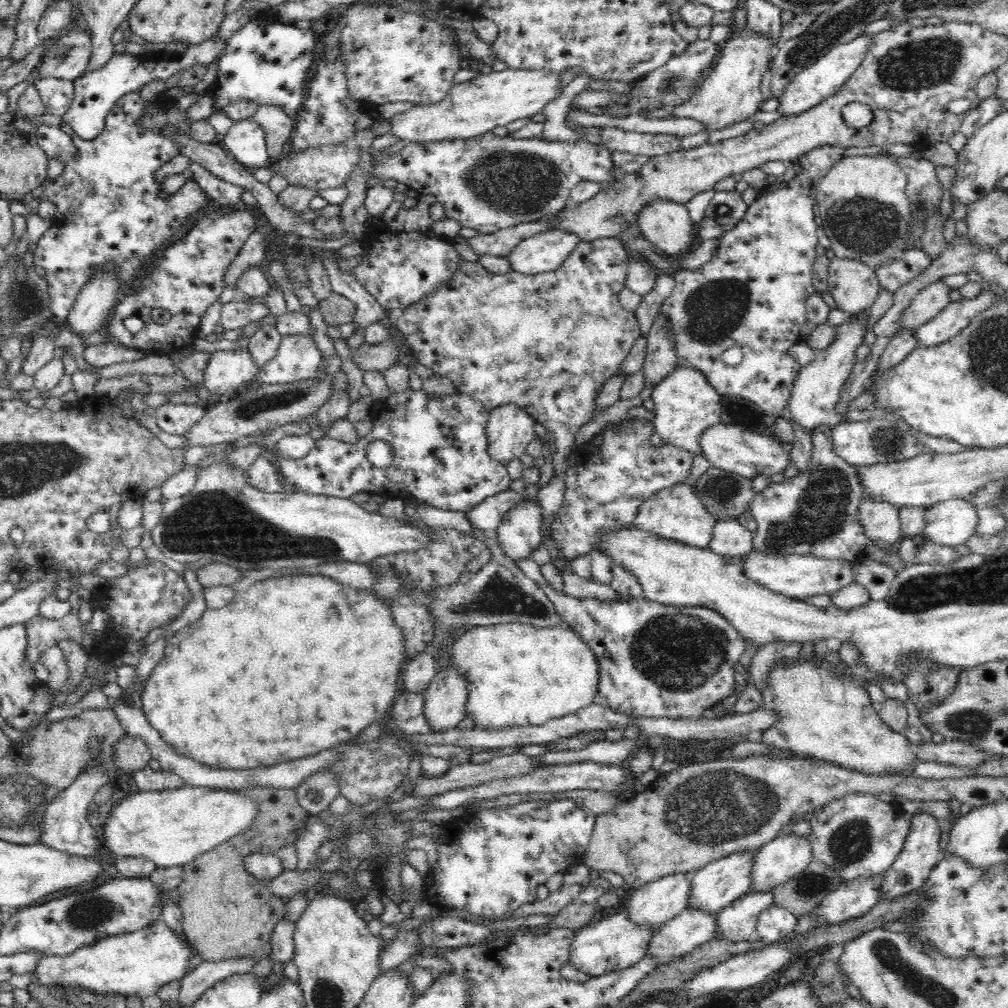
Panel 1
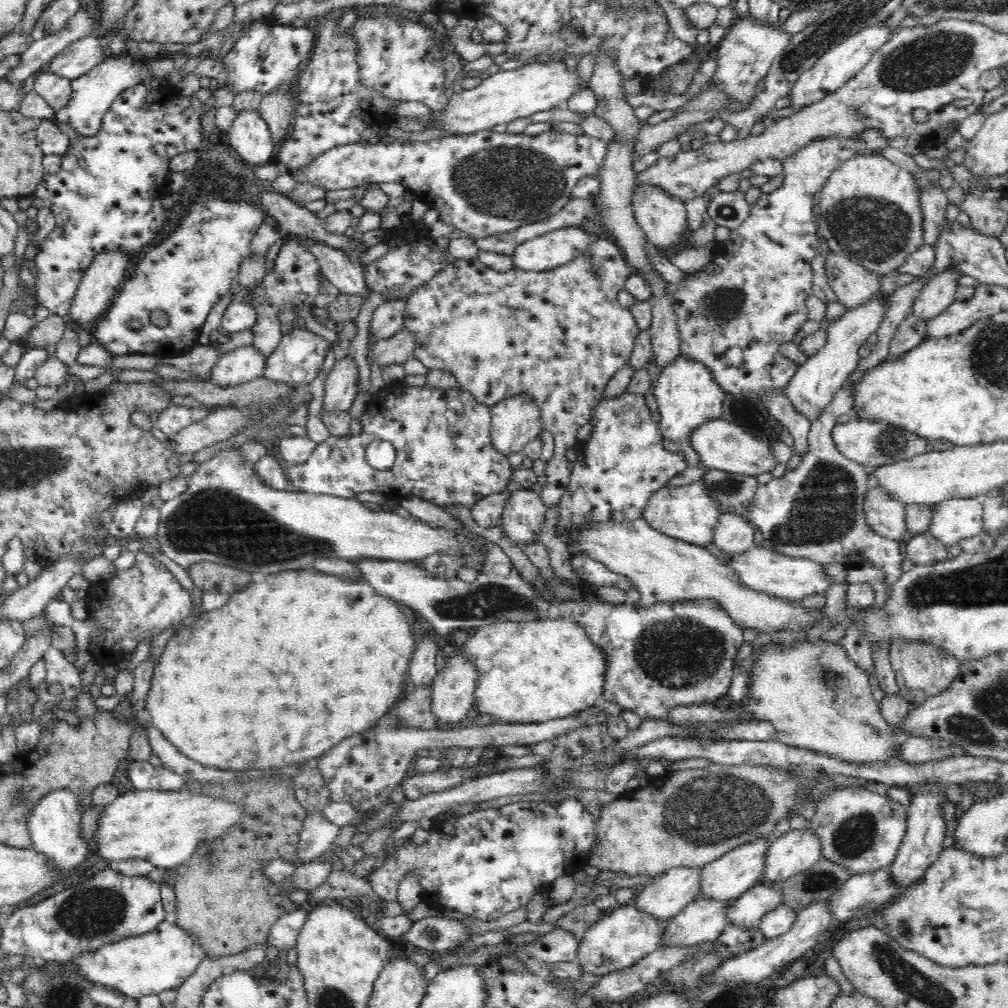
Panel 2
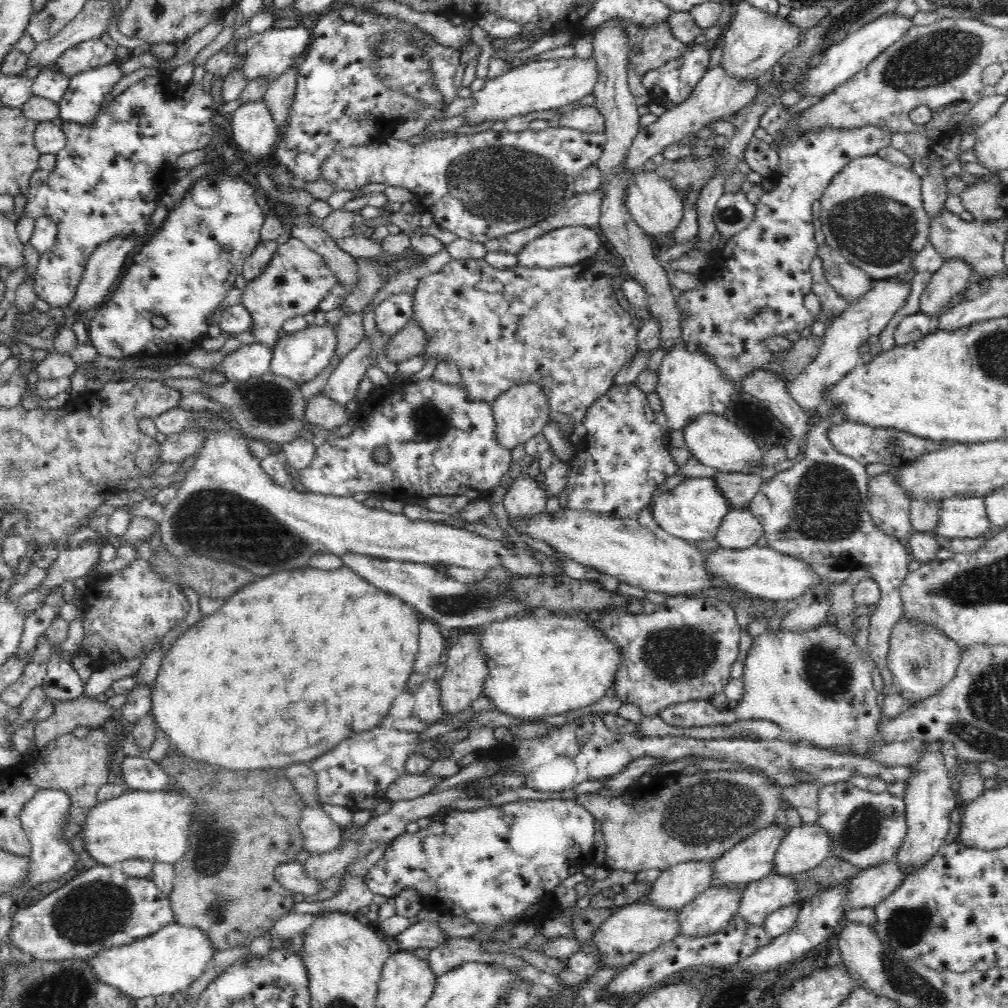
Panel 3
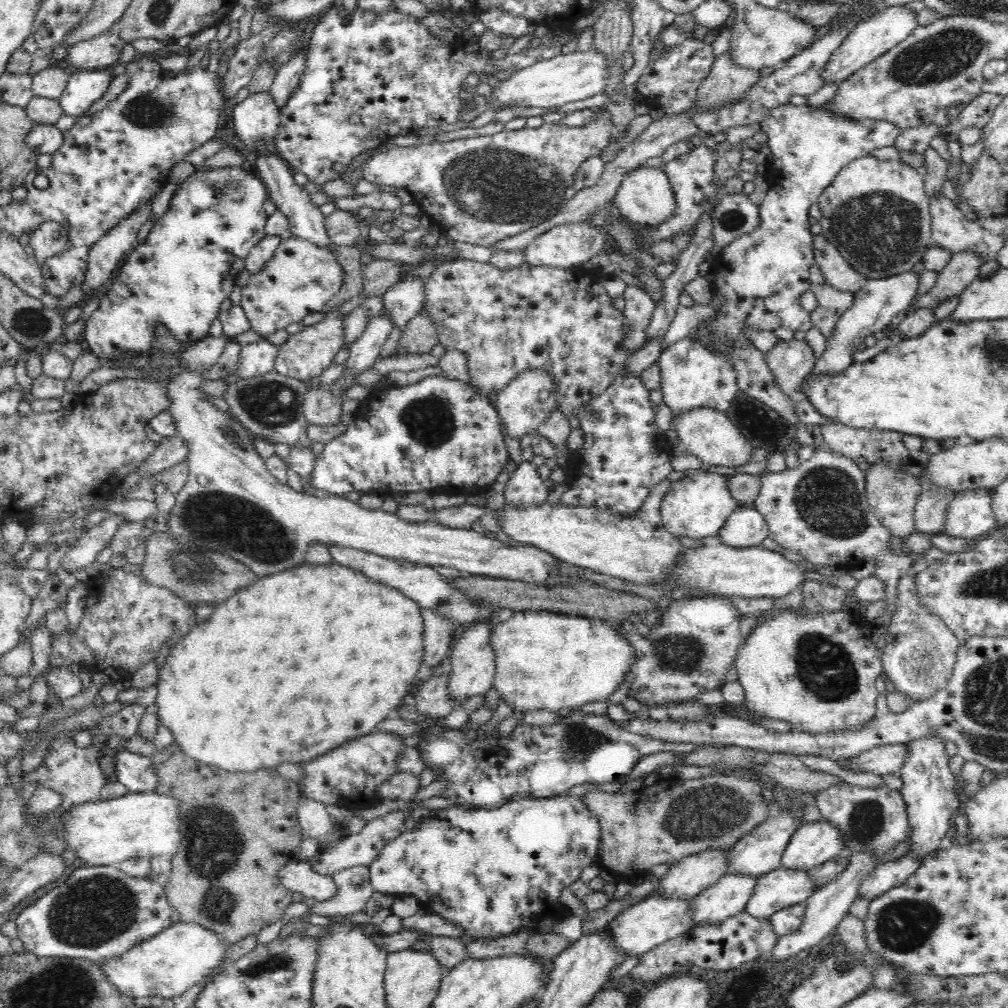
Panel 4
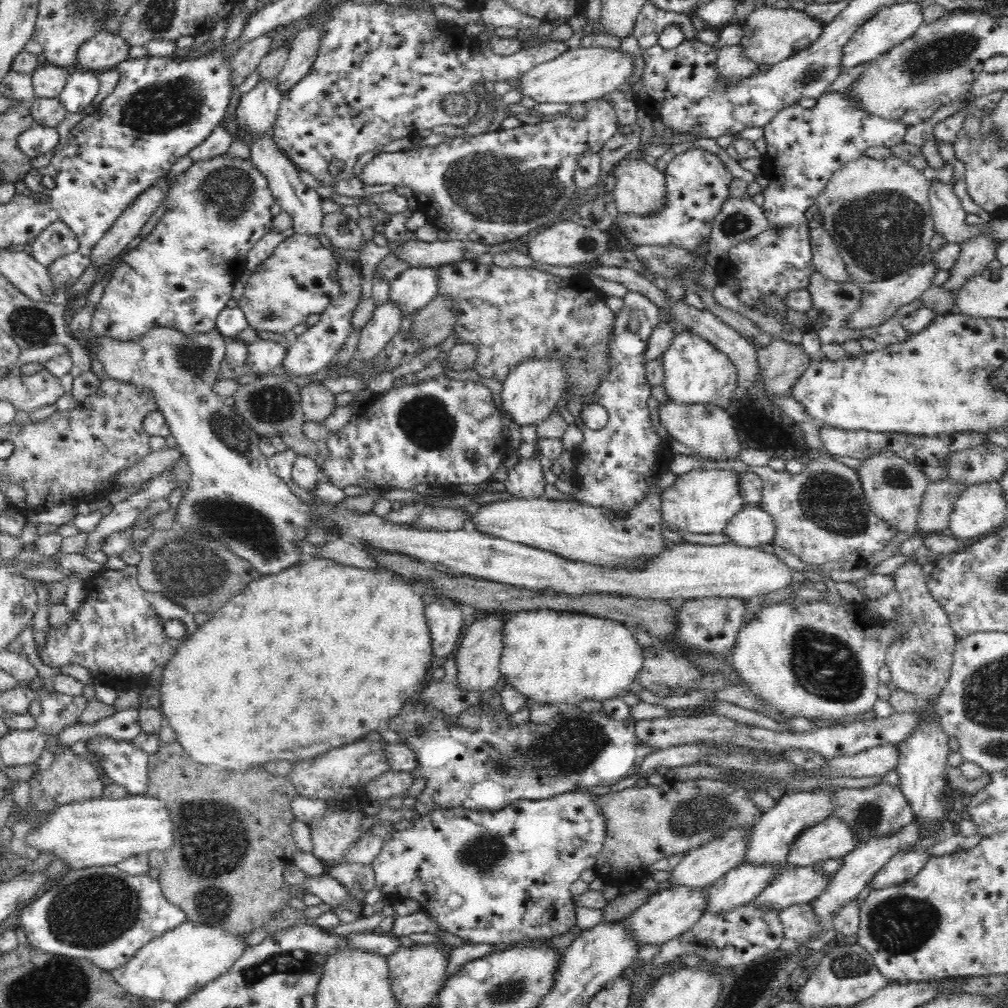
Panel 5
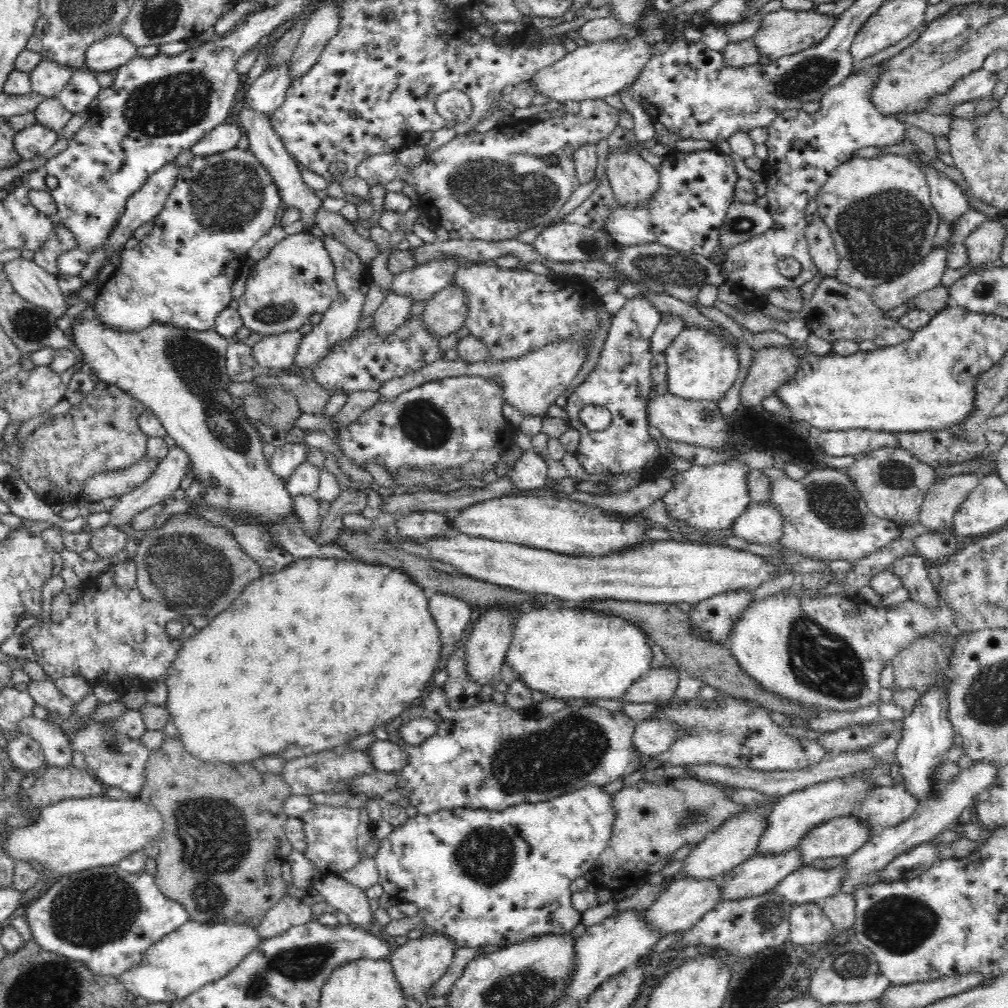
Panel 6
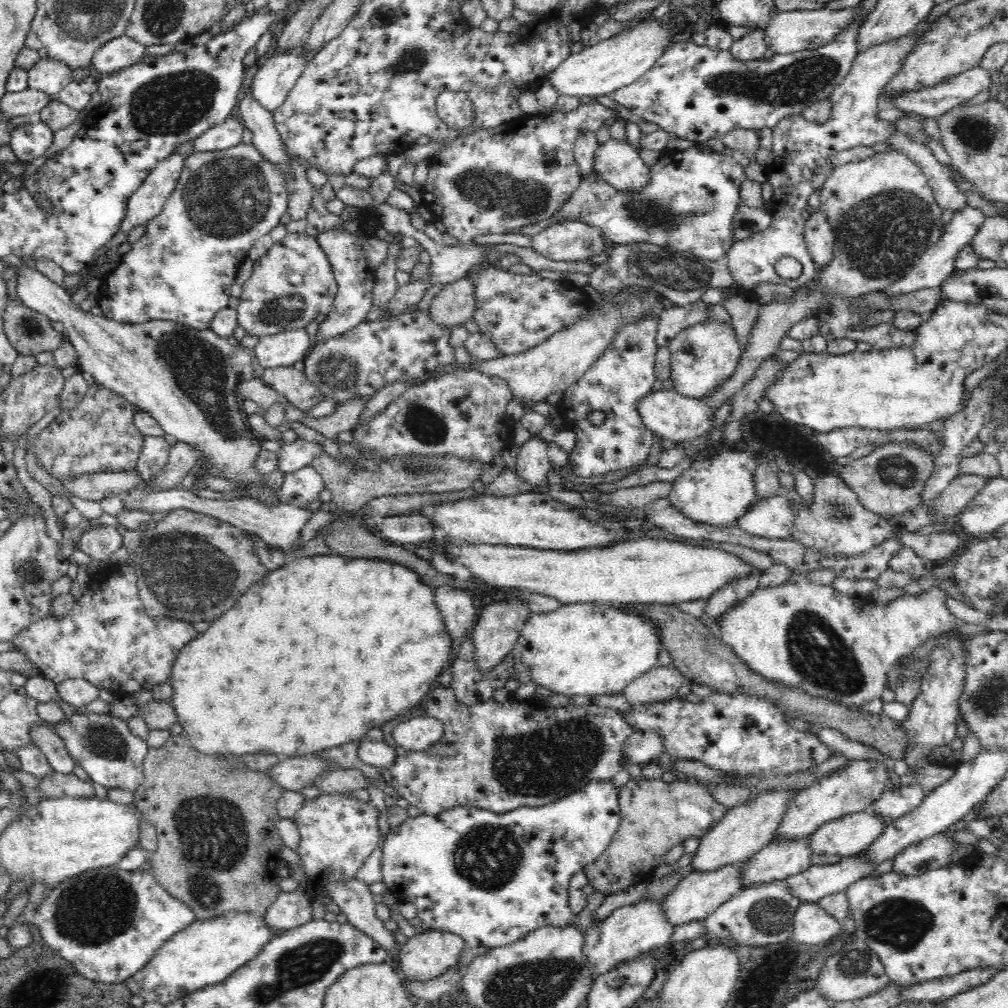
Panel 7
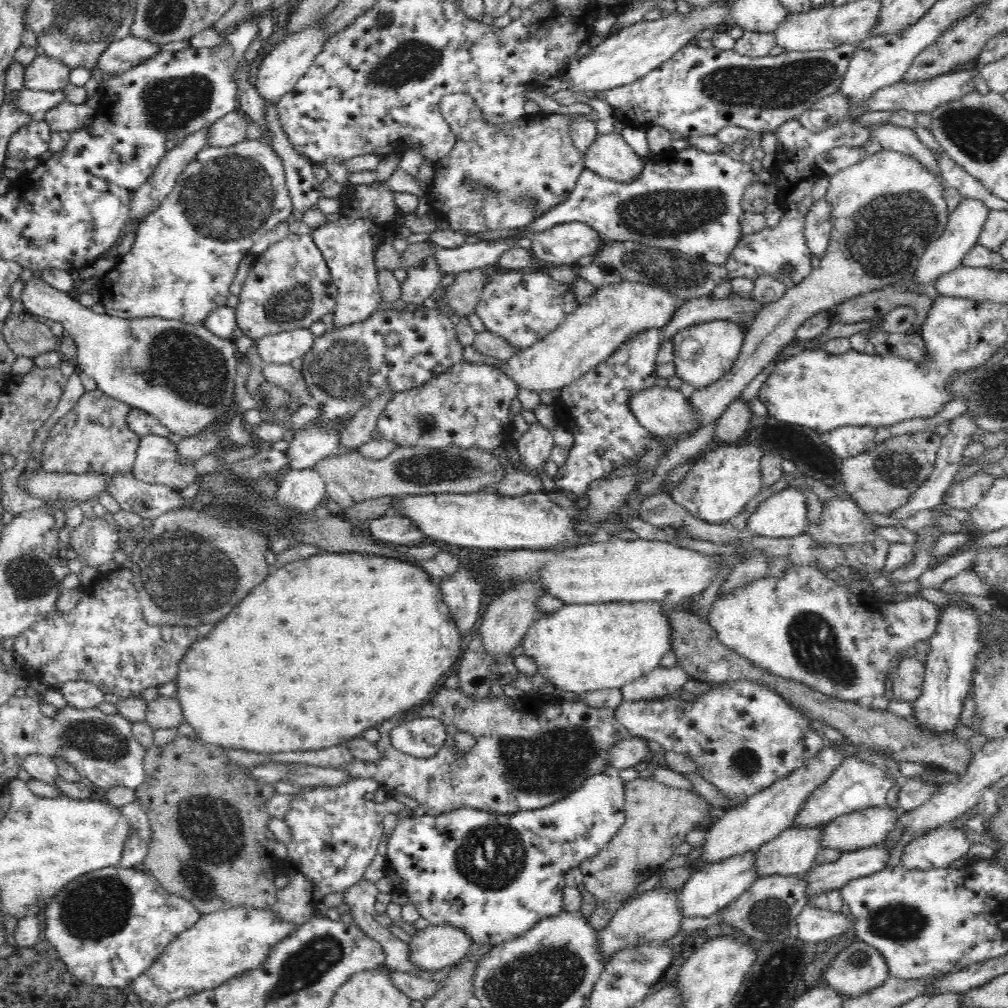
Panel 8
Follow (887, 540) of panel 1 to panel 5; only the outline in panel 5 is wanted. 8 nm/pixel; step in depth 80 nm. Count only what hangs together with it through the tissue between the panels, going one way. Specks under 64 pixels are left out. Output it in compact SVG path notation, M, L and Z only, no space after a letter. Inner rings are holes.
M879 453L862 462L857 469L864 496L874 514L883 522L892 523L897 532L914 535L917 530L919 506L924 492L931 483L922 467L906 462L892 453Z

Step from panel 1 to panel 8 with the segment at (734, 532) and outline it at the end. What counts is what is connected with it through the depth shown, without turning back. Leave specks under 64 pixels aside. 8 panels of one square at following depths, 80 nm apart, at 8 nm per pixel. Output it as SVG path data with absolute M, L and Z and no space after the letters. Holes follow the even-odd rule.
M791 487L778 494L770 495L762 501L750 518L748 518L747 530L768 538L786 538L800 534L808 522L806 516L805 496L800 493L800 488Z

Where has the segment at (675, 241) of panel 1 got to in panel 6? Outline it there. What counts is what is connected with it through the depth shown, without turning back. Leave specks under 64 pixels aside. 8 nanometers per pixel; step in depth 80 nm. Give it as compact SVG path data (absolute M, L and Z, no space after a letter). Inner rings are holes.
M637 149L626 154L608 153L605 172L622 208L644 208L660 192L660 173Z

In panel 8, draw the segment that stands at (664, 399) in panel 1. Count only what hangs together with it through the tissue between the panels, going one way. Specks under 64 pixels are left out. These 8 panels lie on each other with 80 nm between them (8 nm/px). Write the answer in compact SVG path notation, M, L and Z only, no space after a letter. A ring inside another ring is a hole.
M714 319L682 328L671 339L675 375L694 391L711 386L734 366L741 353L744 332L738 323L728 319Z

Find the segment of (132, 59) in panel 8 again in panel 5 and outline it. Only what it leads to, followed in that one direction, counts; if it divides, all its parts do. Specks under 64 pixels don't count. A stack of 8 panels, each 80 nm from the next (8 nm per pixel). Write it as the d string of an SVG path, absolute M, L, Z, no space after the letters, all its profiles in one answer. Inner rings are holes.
M115 28L102 29L84 41L76 51L76 69L102 72L128 59L130 50Z

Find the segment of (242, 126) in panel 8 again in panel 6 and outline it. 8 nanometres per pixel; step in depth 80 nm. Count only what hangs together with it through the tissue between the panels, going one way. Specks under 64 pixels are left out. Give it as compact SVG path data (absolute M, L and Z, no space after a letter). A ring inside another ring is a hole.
M224 122L206 133L204 138L200 138L200 142L191 146L191 150L195 156L212 156L218 152L232 150L237 146L240 136L240 129L237 125Z

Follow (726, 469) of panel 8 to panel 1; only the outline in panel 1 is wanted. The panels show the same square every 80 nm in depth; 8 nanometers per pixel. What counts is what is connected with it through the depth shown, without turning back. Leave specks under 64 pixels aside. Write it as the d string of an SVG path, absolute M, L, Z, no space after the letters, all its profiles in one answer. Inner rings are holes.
M675 485L664 488L657 494L644 500L636 511L633 527L641 533L650 533L665 541L674 541L697 549L708 548L713 535L715 518L696 498L693 485Z

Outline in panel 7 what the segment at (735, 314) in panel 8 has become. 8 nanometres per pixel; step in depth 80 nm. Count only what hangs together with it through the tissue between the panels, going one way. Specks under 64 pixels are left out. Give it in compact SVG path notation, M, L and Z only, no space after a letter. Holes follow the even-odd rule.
M702 300L680 306L676 308L664 309L659 314L659 323L655 336L657 348L668 346L669 342L680 332L689 326L708 318L708 308L711 304L706 304Z

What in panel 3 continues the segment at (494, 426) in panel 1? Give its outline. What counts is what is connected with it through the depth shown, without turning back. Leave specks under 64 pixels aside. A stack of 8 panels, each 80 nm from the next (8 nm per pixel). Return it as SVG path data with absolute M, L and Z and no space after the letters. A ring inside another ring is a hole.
M538 385L512 386L510 390L500 394L491 405L496 421L496 441L508 451L535 438L537 434L542 433L549 422L547 398Z

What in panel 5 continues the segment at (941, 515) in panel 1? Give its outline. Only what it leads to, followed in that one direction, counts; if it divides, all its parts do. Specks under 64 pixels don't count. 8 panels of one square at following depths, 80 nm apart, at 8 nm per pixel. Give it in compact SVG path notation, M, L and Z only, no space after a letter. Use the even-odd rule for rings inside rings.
M1000 482L988 485L975 485L968 487L962 494L958 495L949 516L949 528L947 533L956 538L980 537L1007 524L1005 520L1005 502L1000 491Z

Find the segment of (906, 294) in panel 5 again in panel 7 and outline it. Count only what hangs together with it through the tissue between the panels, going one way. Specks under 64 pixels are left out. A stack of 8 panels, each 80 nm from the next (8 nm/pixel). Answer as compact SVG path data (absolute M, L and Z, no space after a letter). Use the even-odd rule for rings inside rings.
M967 205L964 210L954 214L951 222L943 226L943 233L940 240L932 245L920 258L918 262L905 274L900 280L893 282L892 286L884 287L880 293L884 297L900 298L904 294L915 293L922 289L931 289L941 287L944 280L948 278L954 272L954 259L958 251L966 245L970 244L972 237L976 234L976 231L980 228L980 225L984 223L985 215L983 212L975 207Z

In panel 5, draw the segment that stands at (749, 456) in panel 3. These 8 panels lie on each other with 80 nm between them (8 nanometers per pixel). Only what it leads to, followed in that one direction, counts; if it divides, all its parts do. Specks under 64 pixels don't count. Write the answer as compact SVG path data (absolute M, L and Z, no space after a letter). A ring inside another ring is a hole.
M668 400L660 403L658 410L660 423L666 428L670 438L692 448L694 454L714 462L740 460L744 444L737 438L738 434L728 410L714 405L677 405Z

